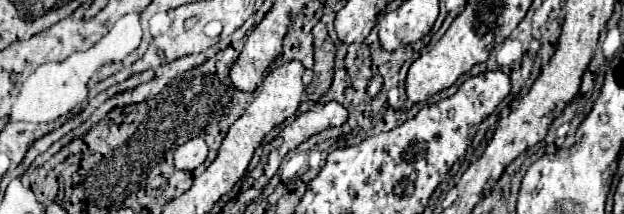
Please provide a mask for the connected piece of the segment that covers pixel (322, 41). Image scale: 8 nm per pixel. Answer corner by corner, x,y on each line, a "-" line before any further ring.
318,22
312,30
314,34
314,78
310,86
306,88
306,96
310,100
318,100
332,84
334,78
334,56
336,56
336,46
328,36
326,24

